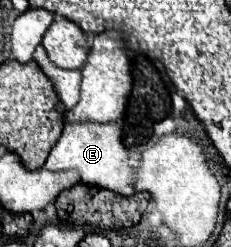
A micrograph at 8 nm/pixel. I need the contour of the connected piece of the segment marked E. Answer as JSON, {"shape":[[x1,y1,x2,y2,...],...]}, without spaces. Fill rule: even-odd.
{"shape":[[83,122,83,124,65,124,61,138,57,140,57,144,53,146,45,166,51,172,59,172,59,170,77,170,81,174,81,184,89,184,89,186,97,186,97,188,105,188,111,190,115,194,121,196,131,196,135,190,131,188,133,184,133,170,127,164,127,150,121,142,121,122,111,122,111,124,95,124,95,122]]}

